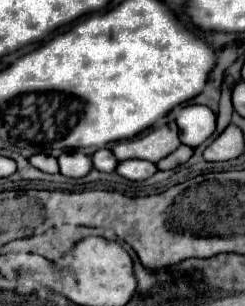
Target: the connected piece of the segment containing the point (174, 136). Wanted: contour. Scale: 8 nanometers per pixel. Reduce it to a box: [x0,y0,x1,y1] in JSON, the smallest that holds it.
[113,121,181,163]

